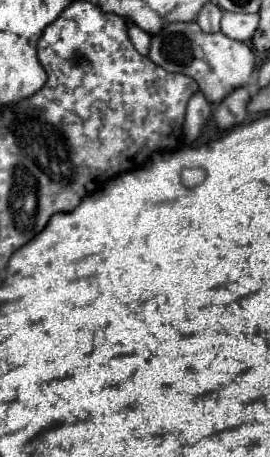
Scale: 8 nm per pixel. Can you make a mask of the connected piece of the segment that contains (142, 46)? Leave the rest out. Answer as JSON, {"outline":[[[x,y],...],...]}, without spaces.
{"outline":[[[126,19],[126,23],[128,23],[128,37],[130,37],[130,41],[134,43],[136,51],[138,51],[140,55],[148,55],[150,35],[148,35],[144,29],[140,29],[138,25],[134,25],[132,21],[128,21],[128,19]]]}

